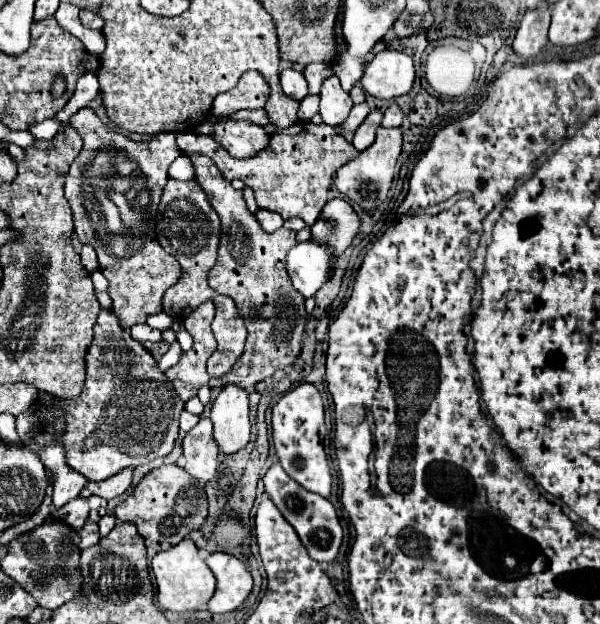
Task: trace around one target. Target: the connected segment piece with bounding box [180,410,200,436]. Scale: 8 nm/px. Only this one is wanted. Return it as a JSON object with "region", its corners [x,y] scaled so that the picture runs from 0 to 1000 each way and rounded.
{"region":[[[303,660],[303,667],[300,667],[300,699],[303,696],[310,696],[317,686],[323,686],[323,679],[333,673],[333,667],[327,667],[327,663],[317,663],[317,660]]]}

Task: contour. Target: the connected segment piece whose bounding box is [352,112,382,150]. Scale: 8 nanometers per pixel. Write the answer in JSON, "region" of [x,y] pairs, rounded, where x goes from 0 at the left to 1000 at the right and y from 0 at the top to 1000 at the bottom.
{"region":[[[617,179],[610,186],[610,192],[600,199],[600,205],[590,212],[587,231],[597,240],[610,240],[613,234],[620,234],[623,218],[627,218],[627,205],[633,202],[633,196],[637,196],[637,179]]]}

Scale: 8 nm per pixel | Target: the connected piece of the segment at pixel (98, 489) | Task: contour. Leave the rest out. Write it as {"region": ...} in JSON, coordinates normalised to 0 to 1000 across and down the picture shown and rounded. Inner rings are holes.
{"region":[[[207,750],[207,756],[197,756],[193,763],[170,769],[170,772],[147,772],[143,782],[150,785],[150,792],[160,792],[167,798],[187,801],[200,792],[207,792],[220,776],[220,750]]]}

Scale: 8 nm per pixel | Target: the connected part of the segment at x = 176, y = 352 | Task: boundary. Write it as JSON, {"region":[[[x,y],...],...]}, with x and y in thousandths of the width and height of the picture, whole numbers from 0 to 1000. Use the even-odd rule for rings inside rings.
{"region":[[[290,548],[290,551],[287,551],[287,558],[283,558],[283,564],[280,564],[280,567],[273,567],[273,571],[270,571],[270,577],[263,580],[263,590],[267,590],[270,596],[277,596],[283,587],[290,587],[290,583],[300,577],[300,564],[303,564],[303,561],[300,561],[300,554]]]}

